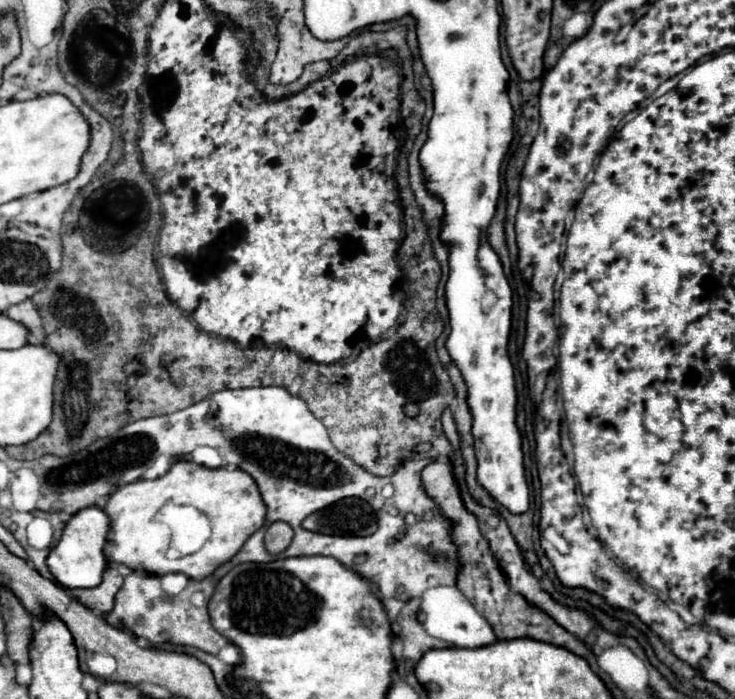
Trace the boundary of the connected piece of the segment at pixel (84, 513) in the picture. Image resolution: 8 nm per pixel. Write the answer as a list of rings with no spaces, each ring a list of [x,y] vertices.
[[[87,507],[71,517],[71,521],[63,529],[61,541],[47,557],[49,571],[53,573],[59,585],[67,589],[77,589],[77,587],[89,589],[89,587],[97,587],[103,581],[103,573],[109,563],[103,551],[109,529],[111,529],[111,519],[101,507]]]

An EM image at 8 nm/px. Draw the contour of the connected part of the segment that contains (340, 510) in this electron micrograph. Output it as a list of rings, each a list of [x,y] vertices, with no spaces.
[[[351,497],[341,499],[323,509],[323,523],[321,511],[311,513],[303,521],[303,529],[315,531],[323,535],[373,535],[377,531],[377,521],[373,521],[373,511],[367,501]]]

